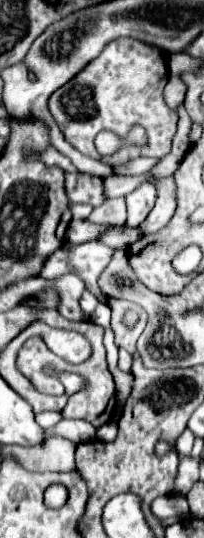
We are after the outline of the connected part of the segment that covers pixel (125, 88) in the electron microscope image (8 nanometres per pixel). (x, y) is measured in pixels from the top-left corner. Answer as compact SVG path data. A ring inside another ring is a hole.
M118 38L118 42L110 42L106 50L94 58L72 82L58 88L50 98L50 112L60 124L66 140L84 156L90 156L110 168L118 168L140 156L166 156L172 148L172 138L176 134L178 114L172 112L164 98L162 90L168 82L166 56L158 46L150 46L146 42L134 38ZM134 126L142 126L148 132L146 148L126 146L118 154L100 158L94 146L94 138L102 130L116 132L120 138L126 138Z

